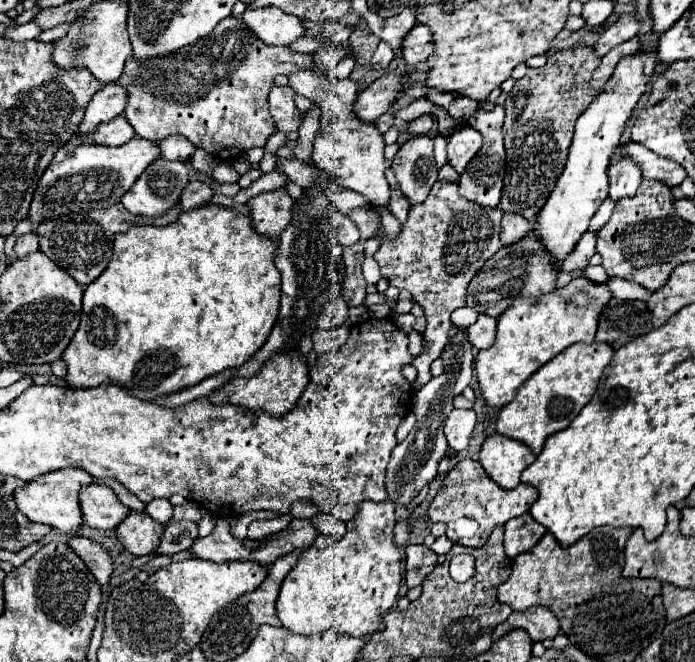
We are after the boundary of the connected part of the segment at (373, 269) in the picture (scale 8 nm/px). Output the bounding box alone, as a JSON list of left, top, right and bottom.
[362,257,380,285]

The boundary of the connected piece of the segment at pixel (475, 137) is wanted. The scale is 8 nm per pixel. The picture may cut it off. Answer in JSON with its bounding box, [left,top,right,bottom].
[448,125,482,173]

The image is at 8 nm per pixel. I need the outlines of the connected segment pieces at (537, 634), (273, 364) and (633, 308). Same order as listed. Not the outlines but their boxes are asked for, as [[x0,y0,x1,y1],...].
[[492,607,560,641],[210,353,310,417],[596,297,652,351]]

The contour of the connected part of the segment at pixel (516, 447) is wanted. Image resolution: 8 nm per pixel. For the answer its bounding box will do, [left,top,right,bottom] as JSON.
[480,435,536,489]

